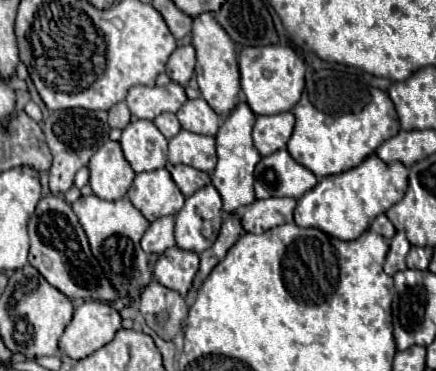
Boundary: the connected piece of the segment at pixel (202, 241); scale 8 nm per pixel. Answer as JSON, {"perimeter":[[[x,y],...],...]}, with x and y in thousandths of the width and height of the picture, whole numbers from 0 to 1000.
{"perimeter":[[[472,501],[454,512],[436,534],[427,534],[422,561],[404,577],[404,663],[417,674],[463,685],[500,642],[509,593],[514,593],[514,561],[509,561],[509,534],[500,512],[491,501]]]}

